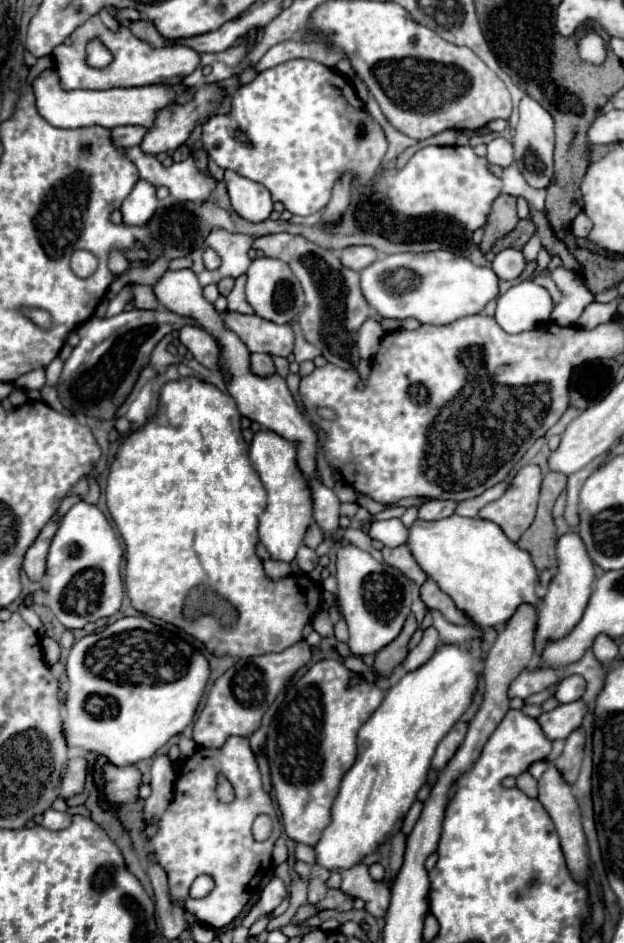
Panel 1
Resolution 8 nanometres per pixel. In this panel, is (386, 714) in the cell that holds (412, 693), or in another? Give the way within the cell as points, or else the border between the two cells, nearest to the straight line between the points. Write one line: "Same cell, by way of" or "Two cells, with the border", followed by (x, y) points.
Same cell, by way of (399, 709)

